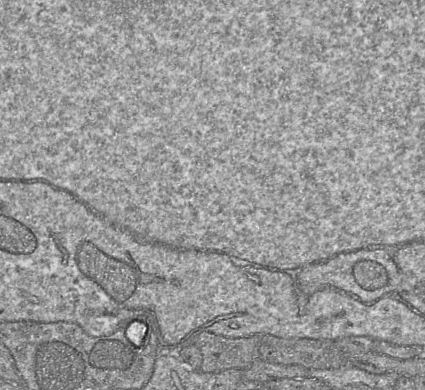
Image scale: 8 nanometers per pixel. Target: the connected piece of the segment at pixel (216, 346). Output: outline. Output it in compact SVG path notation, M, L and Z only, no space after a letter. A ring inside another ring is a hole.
M203 331L195 338L195 345L202 353L202 363L199 368L204 373L218 374L228 369L247 369L257 358L260 336L230 338L208 331Z

